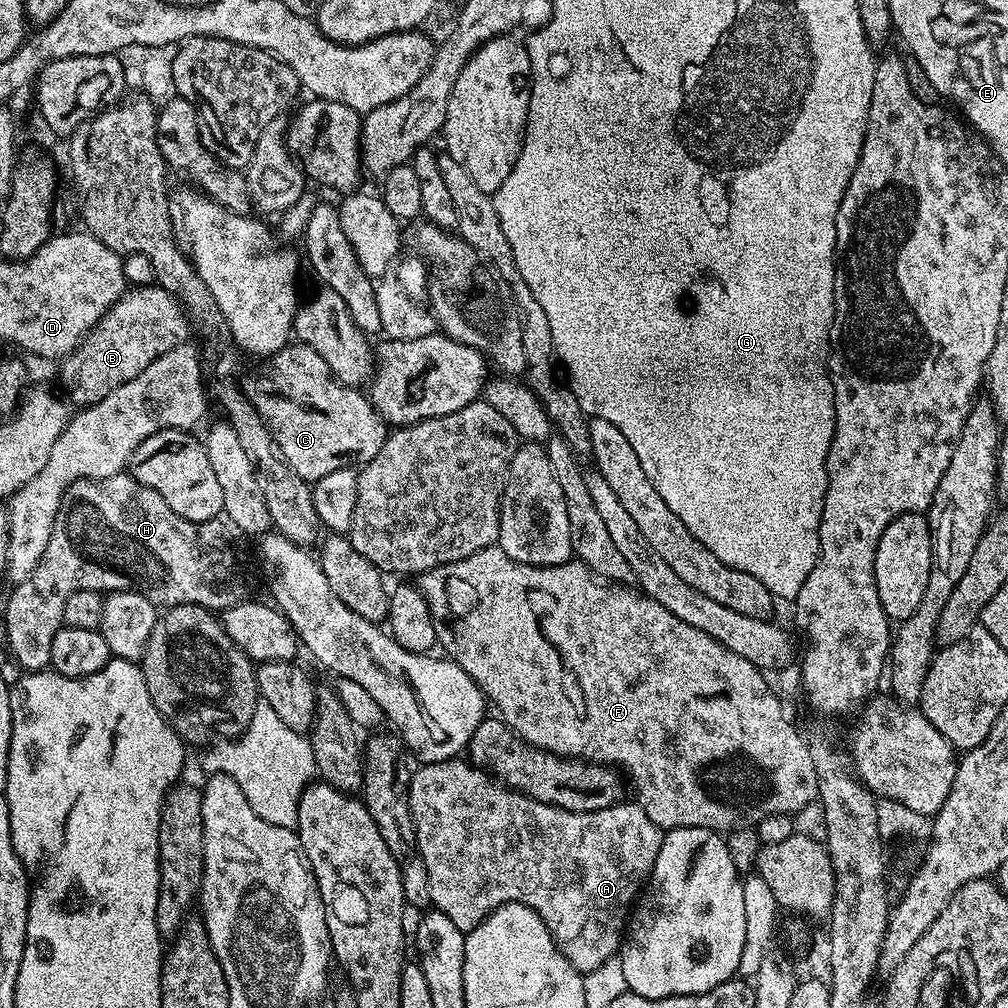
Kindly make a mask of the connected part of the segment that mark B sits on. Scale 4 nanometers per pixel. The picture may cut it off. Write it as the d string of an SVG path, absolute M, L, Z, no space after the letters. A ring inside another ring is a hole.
M144 286L133 287L136 288L133 292L132 289L125 291L59 365L60 380L68 387L73 405L97 404L110 390L118 390L130 378L138 378L150 362L189 339L190 321L182 305L165 288L140 287Z

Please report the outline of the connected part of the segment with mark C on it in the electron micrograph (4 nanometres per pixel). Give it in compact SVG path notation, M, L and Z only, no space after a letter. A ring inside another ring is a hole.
M290 342L261 364L243 385L244 394L259 412L279 453L304 480L315 482L347 464L367 463L386 443L386 426L371 401L332 376L308 344Z

